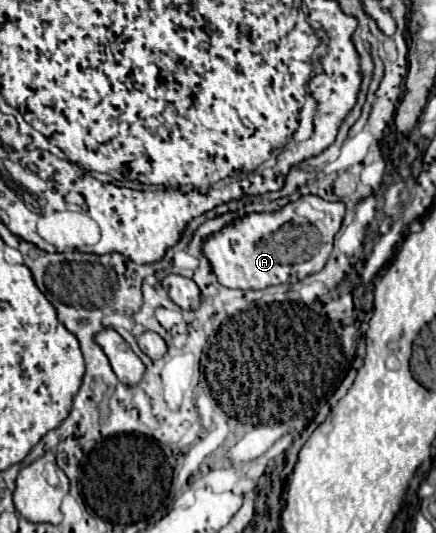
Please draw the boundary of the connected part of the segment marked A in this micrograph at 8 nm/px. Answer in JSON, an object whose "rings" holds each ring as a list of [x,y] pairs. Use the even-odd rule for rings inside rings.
{"rings":[[[307,195],[307,199],[301,197],[291,201],[279,211],[237,217],[203,241],[203,255],[211,263],[217,281],[229,289],[259,291],[281,283],[293,285],[325,267],[343,215],[343,203],[329,203],[317,195]],[[305,205],[309,205],[309,215],[299,215]]]}

